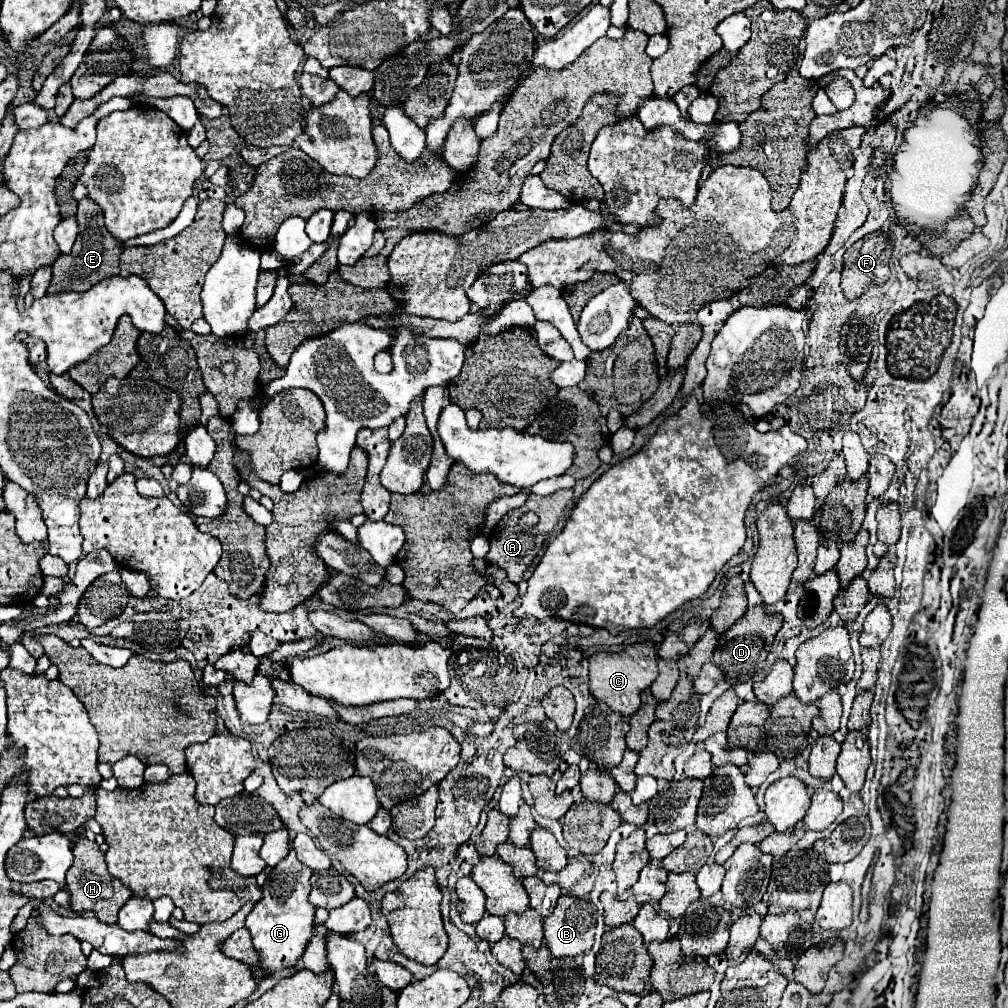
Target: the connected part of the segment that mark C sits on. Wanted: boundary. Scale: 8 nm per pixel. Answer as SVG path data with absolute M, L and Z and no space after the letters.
M638 642L618 654L594 654L590 658L590 694L598 702L606 702L612 712L618 712L620 716L632 716L640 706L642 690L646 690L658 676L656 660L658 656L654 642Z

